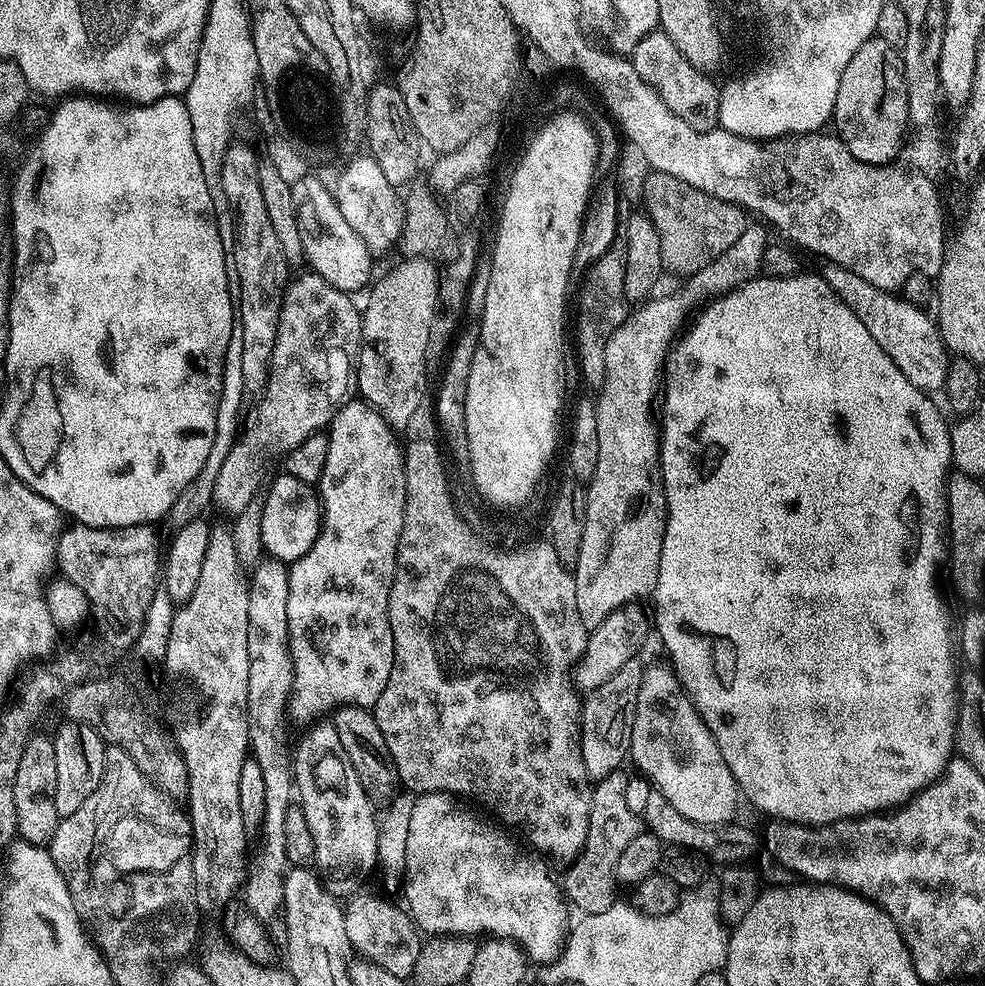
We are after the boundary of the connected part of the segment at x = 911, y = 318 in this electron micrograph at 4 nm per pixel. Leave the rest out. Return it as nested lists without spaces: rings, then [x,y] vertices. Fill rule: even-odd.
[[[843,271],[844,288],[839,289],[846,306],[861,319],[862,324],[874,337],[874,342],[886,351],[898,370],[909,379],[910,384],[923,392],[936,394],[943,391],[950,354],[940,336],[935,319],[923,308],[912,304],[903,296],[871,286],[853,271]]]

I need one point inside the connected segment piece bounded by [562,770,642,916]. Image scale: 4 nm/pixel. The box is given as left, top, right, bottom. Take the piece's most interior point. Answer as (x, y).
(590, 885)

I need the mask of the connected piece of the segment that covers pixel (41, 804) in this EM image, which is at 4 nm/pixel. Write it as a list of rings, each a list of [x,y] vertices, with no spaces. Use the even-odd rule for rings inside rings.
[[[51,735],[28,737],[26,750],[22,750],[22,758],[18,762],[18,770],[14,774],[14,810],[16,811],[16,830],[19,839],[28,840],[32,844],[47,845],[56,828],[60,825],[61,816],[54,807],[54,786],[58,786],[58,765],[54,759],[54,739]]]

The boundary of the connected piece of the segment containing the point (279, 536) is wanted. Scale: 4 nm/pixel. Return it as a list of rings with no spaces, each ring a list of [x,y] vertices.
[[[287,474],[279,475],[271,477],[262,496],[260,547],[273,561],[291,562],[302,558],[302,554],[306,554],[320,537],[322,509],[317,489],[313,485],[298,482],[298,478]]]

